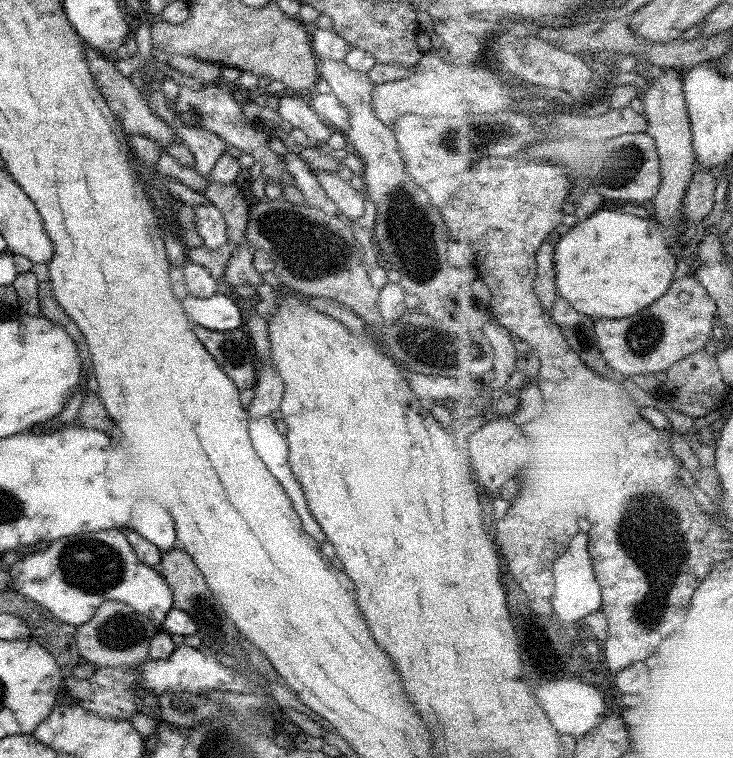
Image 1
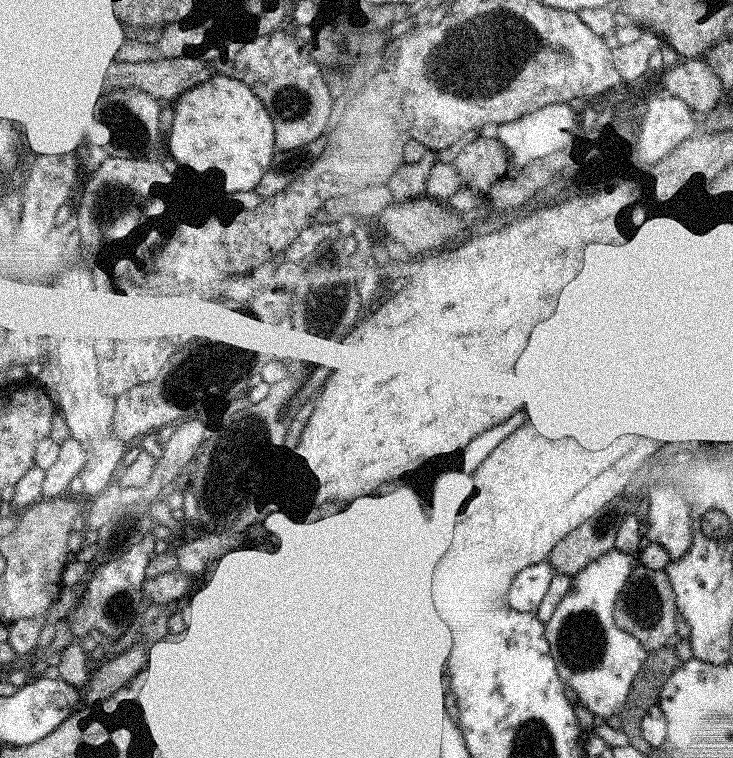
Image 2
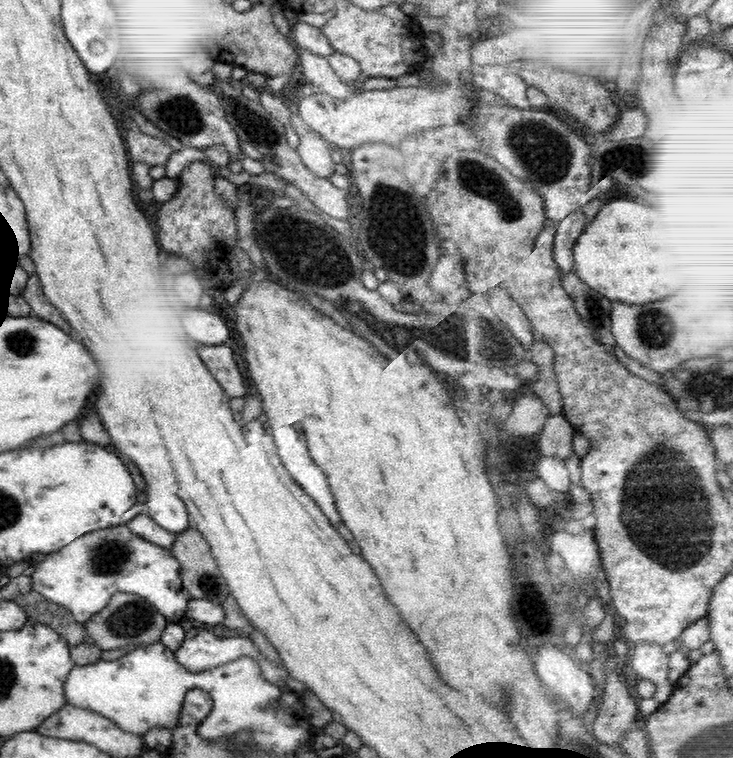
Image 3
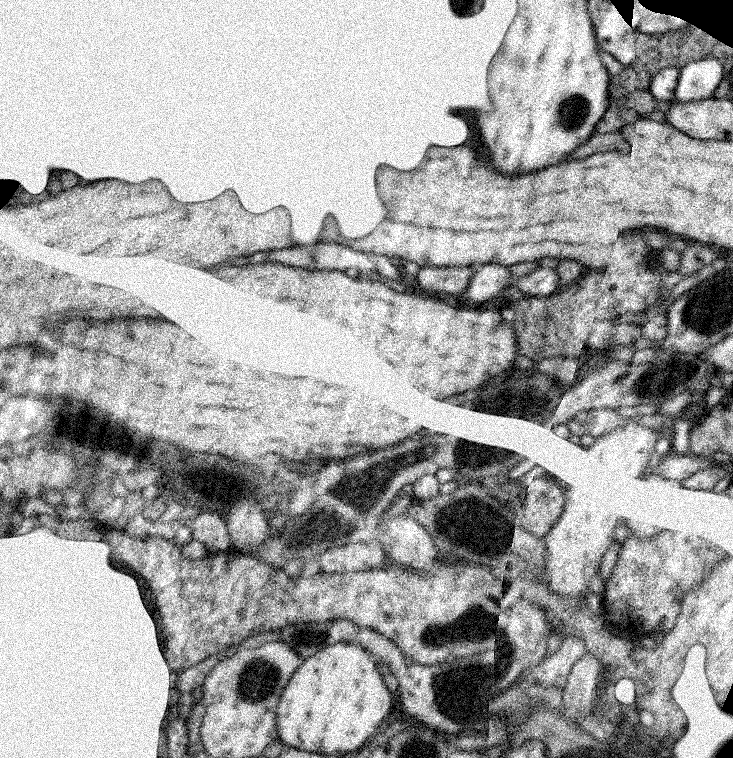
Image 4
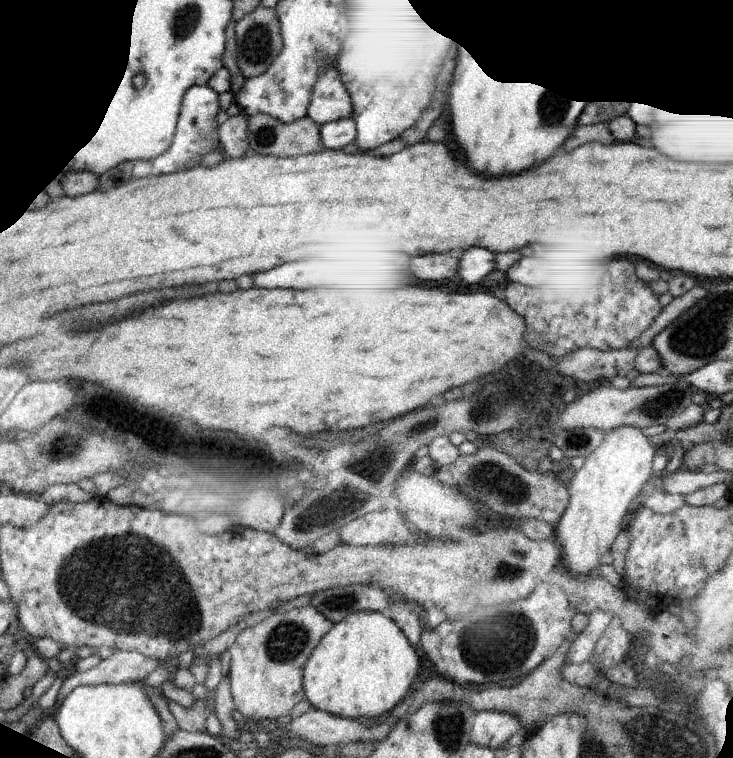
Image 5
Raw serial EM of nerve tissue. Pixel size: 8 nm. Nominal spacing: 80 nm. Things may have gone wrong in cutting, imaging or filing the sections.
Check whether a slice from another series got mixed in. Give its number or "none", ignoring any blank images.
none

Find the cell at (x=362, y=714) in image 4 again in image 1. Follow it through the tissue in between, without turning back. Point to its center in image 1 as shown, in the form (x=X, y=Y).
(x=609, y=266)

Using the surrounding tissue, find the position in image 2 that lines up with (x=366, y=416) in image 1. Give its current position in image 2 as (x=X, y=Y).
(x=402, y=386)

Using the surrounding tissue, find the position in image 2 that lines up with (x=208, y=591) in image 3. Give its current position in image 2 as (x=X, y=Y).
(x=603, y=528)

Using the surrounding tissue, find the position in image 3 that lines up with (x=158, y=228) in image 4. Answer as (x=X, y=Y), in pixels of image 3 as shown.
(x=352, y=631)

